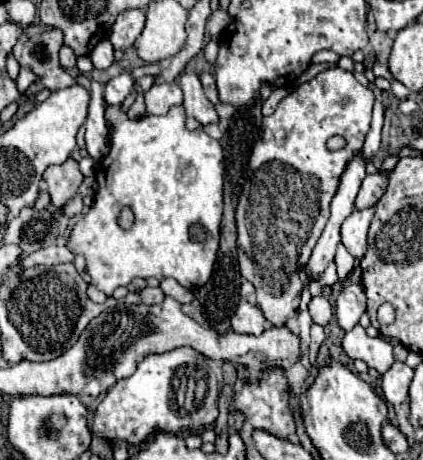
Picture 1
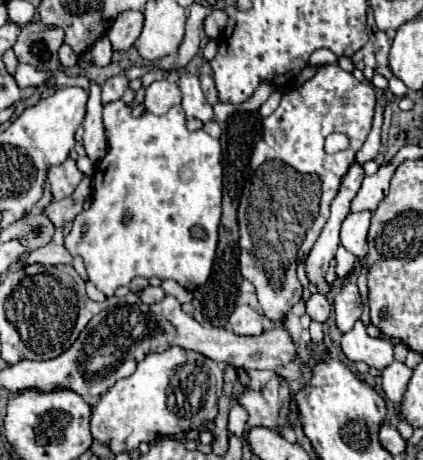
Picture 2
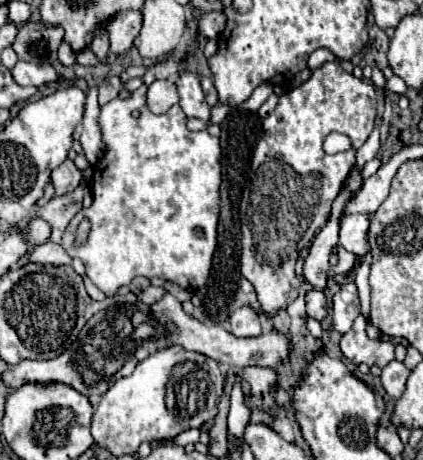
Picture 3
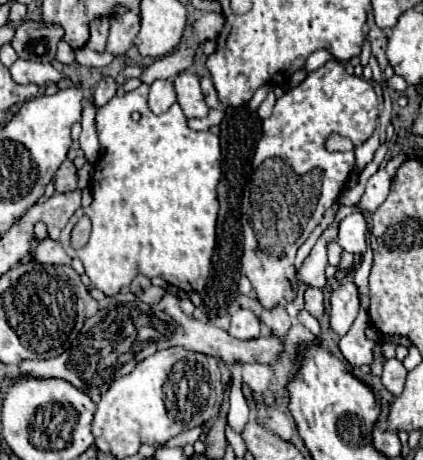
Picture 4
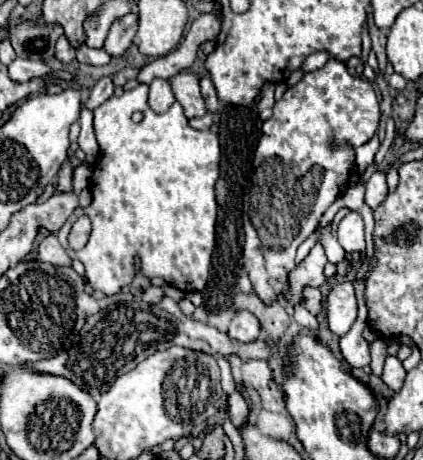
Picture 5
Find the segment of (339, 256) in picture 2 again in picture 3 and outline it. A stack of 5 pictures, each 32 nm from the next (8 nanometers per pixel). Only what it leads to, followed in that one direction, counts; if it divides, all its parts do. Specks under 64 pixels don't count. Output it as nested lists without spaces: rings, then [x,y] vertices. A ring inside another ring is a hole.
[[[338,246],[338,264],[336,264],[336,270],[334,272],[340,274],[340,276],[348,274],[352,270],[352,266],[354,266],[354,260],[356,260],[354,254],[350,254],[342,246]]]

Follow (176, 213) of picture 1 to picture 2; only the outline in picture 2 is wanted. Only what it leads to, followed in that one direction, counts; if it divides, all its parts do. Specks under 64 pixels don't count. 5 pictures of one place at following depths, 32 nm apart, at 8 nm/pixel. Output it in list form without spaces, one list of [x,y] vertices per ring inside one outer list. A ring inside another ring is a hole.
[[[118,100],[112,104],[104,106],[104,128],[106,128],[106,140],[108,140],[108,152],[106,156],[98,162],[98,166],[94,166],[94,194],[92,194],[92,206],[86,212],[80,212],[74,218],[72,230],[68,236],[64,236],[64,246],[68,248],[68,252],[72,256],[82,256],[84,264],[86,264],[86,272],[88,278],[96,284],[98,290],[102,290],[106,296],[112,296],[114,290],[118,286],[128,286],[132,278],[142,276],[142,278],[172,278],[176,280],[180,286],[188,288],[188,290],[196,290],[200,286],[206,284],[206,280],[212,274],[212,264],[214,264],[214,256],[216,256],[216,246],[218,246],[218,224],[220,224],[220,214],[222,214],[222,148],[220,142],[212,136],[208,136],[204,130],[196,130],[190,132],[186,128],[186,116],[182,106],[172,106],[166,114],[162,116],[154,116],[150,112],[144,112],[140,118],[130,116],[128,106]],[[130,212],[132,220],[128,224],[122,222],[122,214]]]

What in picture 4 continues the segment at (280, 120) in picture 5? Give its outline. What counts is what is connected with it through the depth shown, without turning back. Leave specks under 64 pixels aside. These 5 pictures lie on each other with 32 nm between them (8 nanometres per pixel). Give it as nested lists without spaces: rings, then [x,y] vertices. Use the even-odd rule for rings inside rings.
[[[330,60],[322,68],[310,72],[302,84],[280,96],[272,116],[264,120],[262,124],[264,134],[252,158],[254,174],[250,176],[248,200],[242,200],[240,222],[244,232],[244,250],[240,262],[242,262],[242,272],[252,282],[258,300],[266,310],[272,310],[296,298],[298,284],[294,276],[294,256],[298,248],[308,240],[312,230],[322,222],[324,212],[336,202],[336,198],[344,190],[350,172],[354,170],[354,150],[330,154],[324,148],[324,140],[332,132],[338,132],[342,136],[348,136],[354,142],[354,146],[360,146],[374,132],[376,118],[378,118],[378,100],[374,86],[364,78],[348,74],[338,60]]]

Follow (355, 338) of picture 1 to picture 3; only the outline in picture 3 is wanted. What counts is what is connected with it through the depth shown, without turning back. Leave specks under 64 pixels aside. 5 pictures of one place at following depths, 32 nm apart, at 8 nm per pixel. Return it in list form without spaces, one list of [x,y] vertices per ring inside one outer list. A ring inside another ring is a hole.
[[[358,316],[352,330],[346,332],[340,340],[342,354],[354,364],[368,364],[368,366],[388,366],[394,360],[394,344],[382,338],[368,338],[366,336],[366,320]]]

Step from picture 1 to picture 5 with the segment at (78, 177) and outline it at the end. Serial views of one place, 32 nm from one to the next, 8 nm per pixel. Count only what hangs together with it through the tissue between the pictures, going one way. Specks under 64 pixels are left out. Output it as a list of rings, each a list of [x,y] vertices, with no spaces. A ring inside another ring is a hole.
[[[66,160],[62,164],[62,168],[58,170],[58,184],[56,184],[58,192],[70,192],[72,190],[72,172],[74,172],[74,166],[70,164],[70,160]]]

